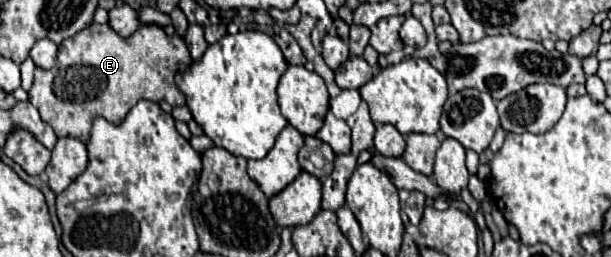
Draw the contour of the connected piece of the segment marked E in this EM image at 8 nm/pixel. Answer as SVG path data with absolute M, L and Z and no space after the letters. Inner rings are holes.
M91 24L89 28L81 30L77 36L63 40L59 46L57 64L51 70L35 70L35 82L29 90L29 102L39 110L41 118L55 130L57 138L77 138L81 142L89 140L91 124L95 118L105 118L113 124L119 124L127 112L139 100L151 102L169 102L175 106L185 106L185 94L175 84L175 74L183 72L191 64L189 50L183 38L167 36L161 26L157 24L143 24L133 36L121 38L117 32L111 30L109 24Z

